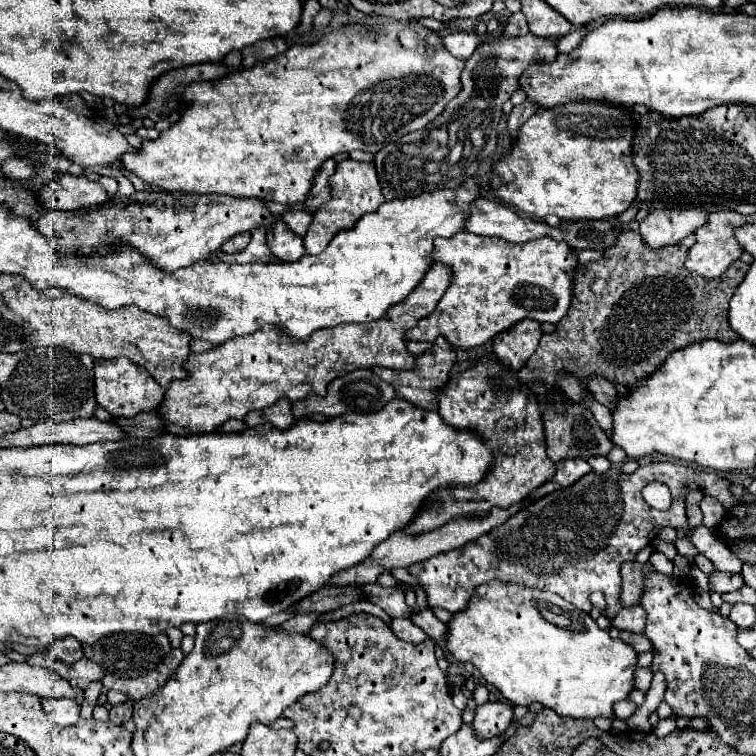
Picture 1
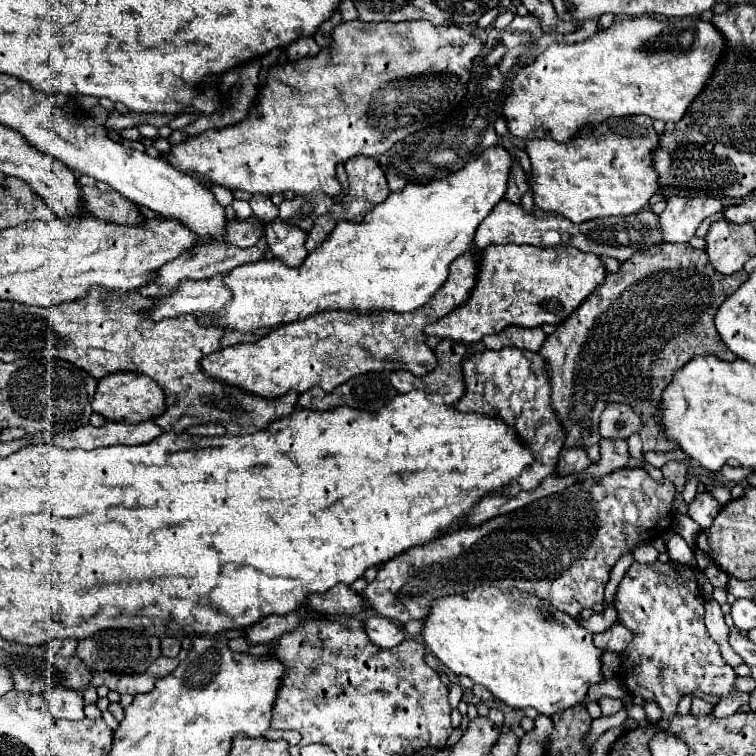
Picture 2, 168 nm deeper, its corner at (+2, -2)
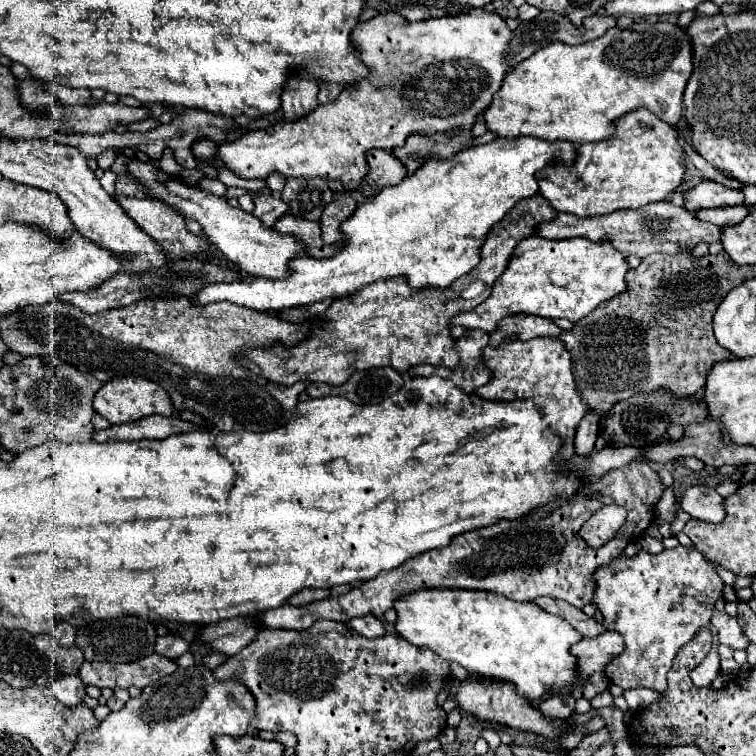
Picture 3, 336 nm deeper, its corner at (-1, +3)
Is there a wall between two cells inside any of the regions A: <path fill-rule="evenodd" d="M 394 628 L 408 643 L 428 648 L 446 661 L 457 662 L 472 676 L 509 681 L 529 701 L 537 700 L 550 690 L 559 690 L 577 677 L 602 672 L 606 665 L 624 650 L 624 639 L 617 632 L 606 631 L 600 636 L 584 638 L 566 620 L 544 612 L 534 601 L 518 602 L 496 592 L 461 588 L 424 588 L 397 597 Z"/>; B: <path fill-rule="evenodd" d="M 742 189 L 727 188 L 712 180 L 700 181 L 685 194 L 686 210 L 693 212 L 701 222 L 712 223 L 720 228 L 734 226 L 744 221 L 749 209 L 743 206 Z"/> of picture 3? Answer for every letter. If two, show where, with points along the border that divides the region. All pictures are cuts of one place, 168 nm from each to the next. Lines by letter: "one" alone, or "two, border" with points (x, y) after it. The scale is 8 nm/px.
A: two, border (583, 637), (570, 647), (570, 652), (575, 657), (576, 677)
B: two, border (742, 204), (707, 207), (696, 210), (693, 213)

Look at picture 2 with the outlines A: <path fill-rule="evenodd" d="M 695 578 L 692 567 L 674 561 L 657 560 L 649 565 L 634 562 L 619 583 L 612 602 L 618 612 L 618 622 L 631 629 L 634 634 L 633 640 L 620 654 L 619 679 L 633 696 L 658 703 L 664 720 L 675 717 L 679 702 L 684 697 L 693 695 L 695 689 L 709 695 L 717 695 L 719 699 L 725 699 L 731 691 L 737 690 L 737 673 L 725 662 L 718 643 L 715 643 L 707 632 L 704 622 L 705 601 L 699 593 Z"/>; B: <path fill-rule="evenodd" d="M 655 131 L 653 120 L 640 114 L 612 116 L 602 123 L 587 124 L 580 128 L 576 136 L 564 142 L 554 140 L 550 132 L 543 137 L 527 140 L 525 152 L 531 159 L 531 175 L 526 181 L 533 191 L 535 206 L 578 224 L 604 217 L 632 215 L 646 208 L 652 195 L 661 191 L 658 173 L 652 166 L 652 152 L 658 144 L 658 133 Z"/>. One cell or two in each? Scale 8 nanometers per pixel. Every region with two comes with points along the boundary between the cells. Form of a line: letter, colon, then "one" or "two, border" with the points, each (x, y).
A: one
B: one

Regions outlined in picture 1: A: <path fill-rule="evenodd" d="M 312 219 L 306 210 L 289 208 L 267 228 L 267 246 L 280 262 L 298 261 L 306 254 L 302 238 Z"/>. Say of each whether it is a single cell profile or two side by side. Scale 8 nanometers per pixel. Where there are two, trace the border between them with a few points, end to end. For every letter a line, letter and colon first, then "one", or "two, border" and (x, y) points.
A: two, border (279, 219), (290, 228), (301, 238)

